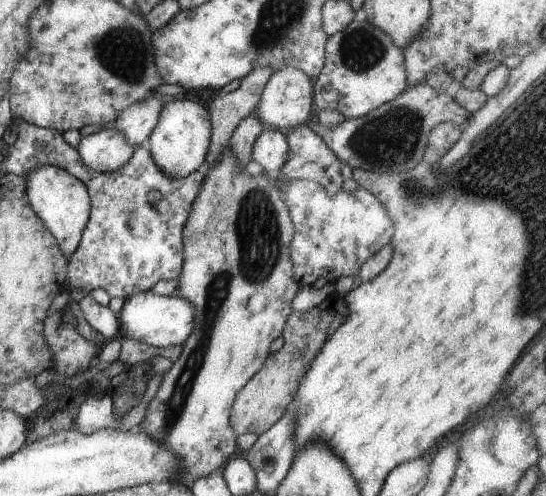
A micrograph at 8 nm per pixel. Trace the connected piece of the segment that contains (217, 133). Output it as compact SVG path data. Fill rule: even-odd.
M271 66L252 69L251 72L240 79L240 86L235 91L221 95L221 97L216 94L206 106L212 123L212 134L205 167L203 167L204 172L206 172L205 169L209 169L219 161L220 153L229 146L233 130L241 123L241 120L248 115L255 114L257 106L261 101L261 94L265 84L269 81L271 74L275 72L276 69Z

